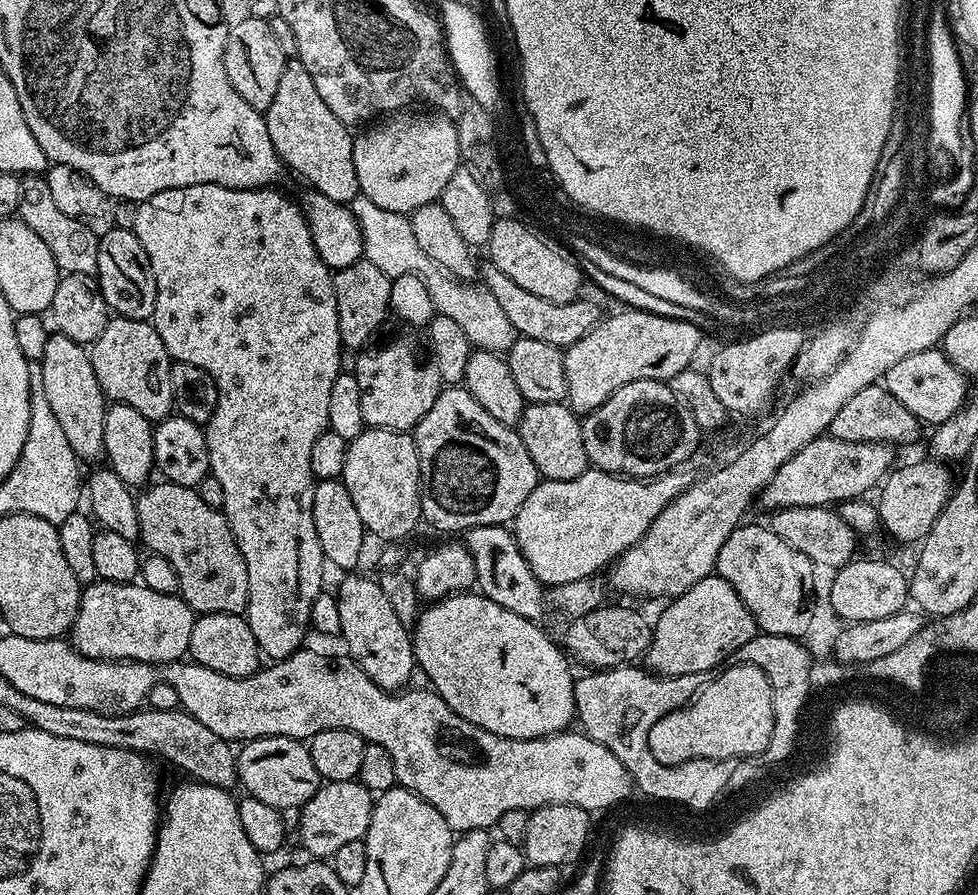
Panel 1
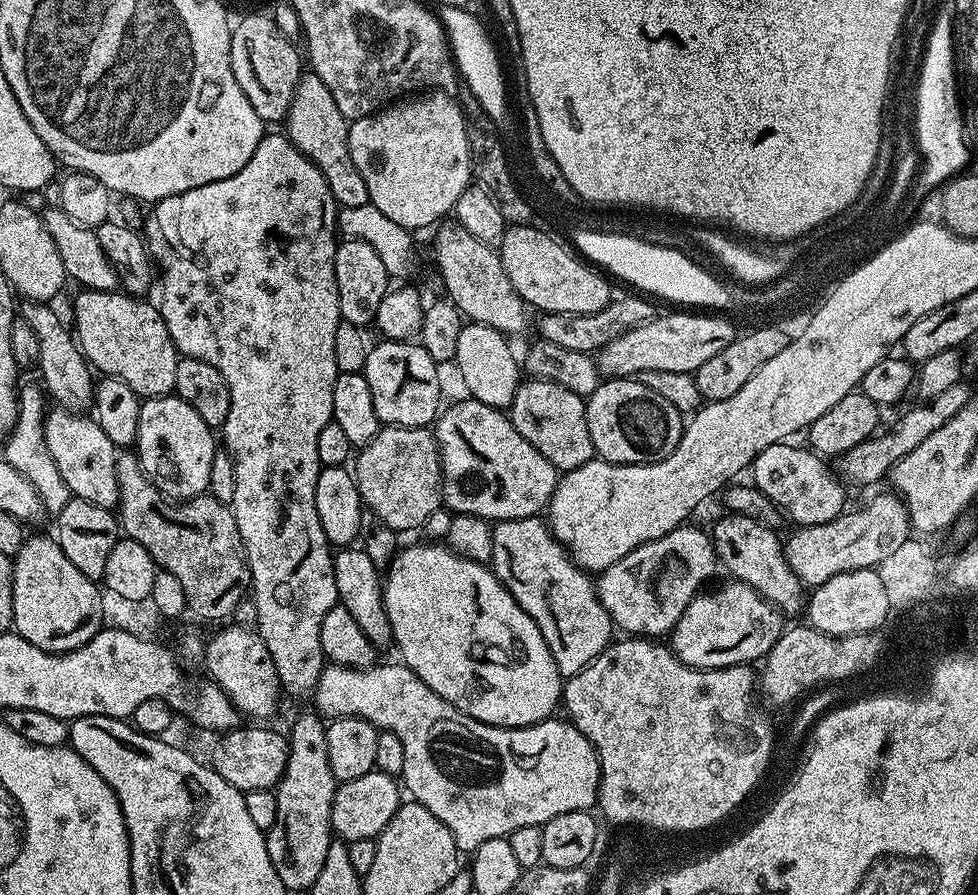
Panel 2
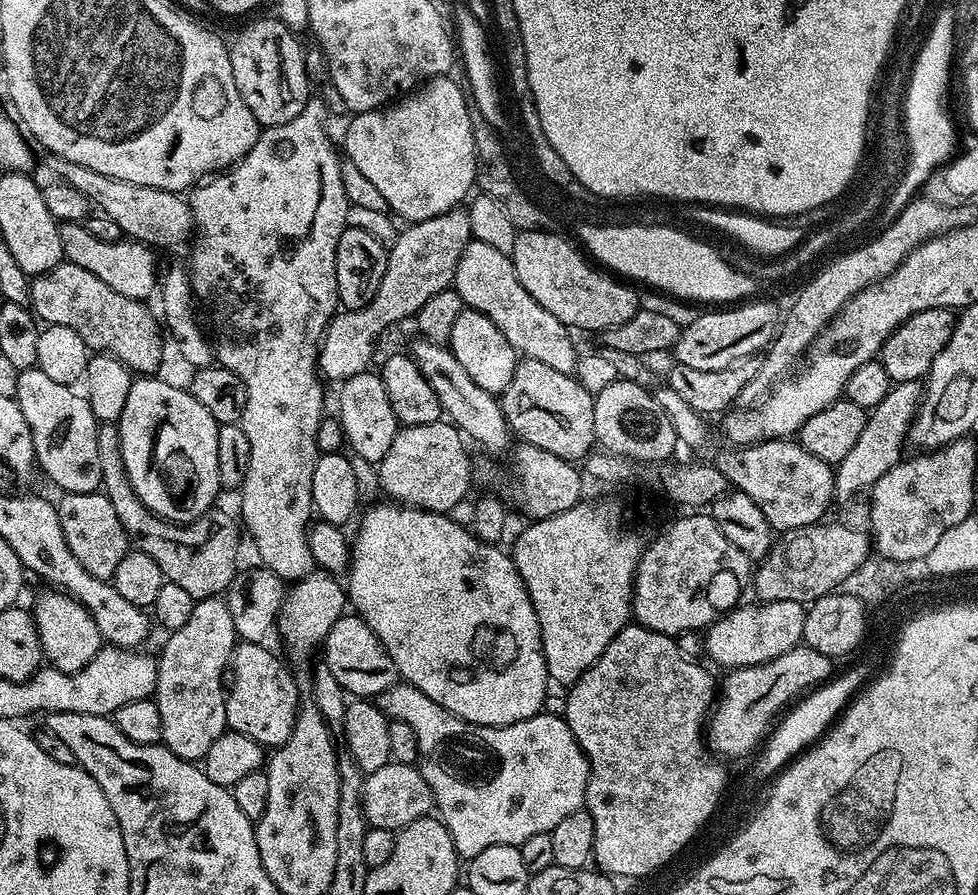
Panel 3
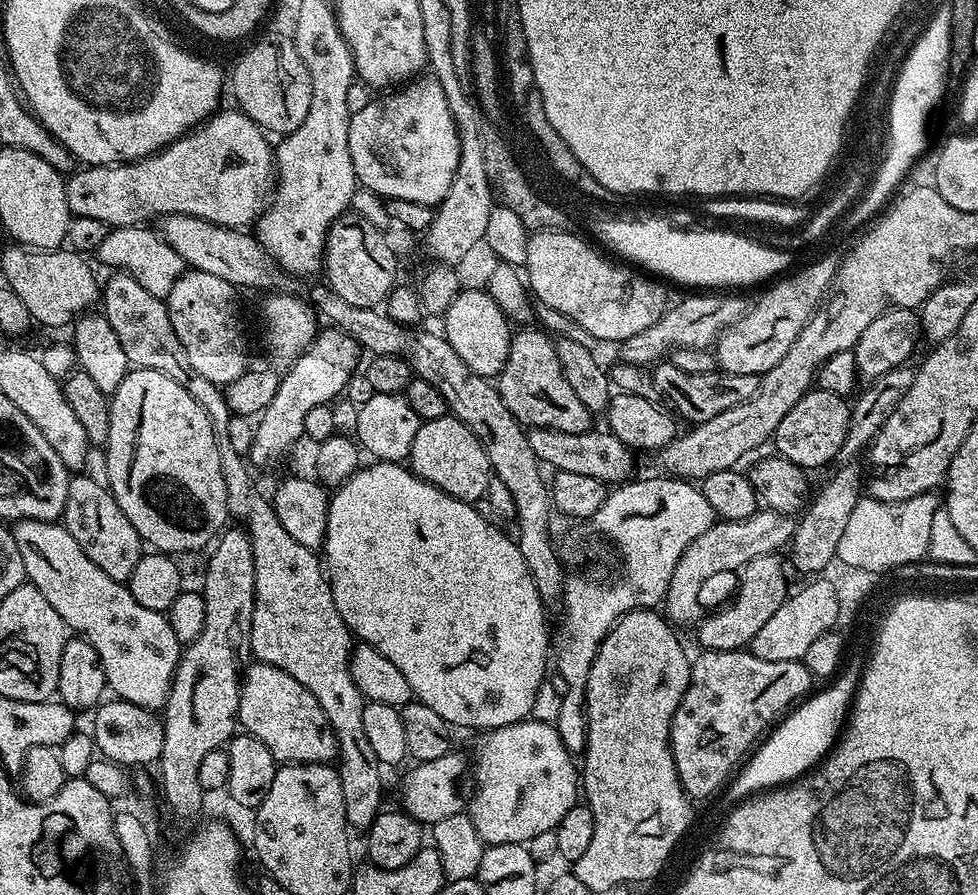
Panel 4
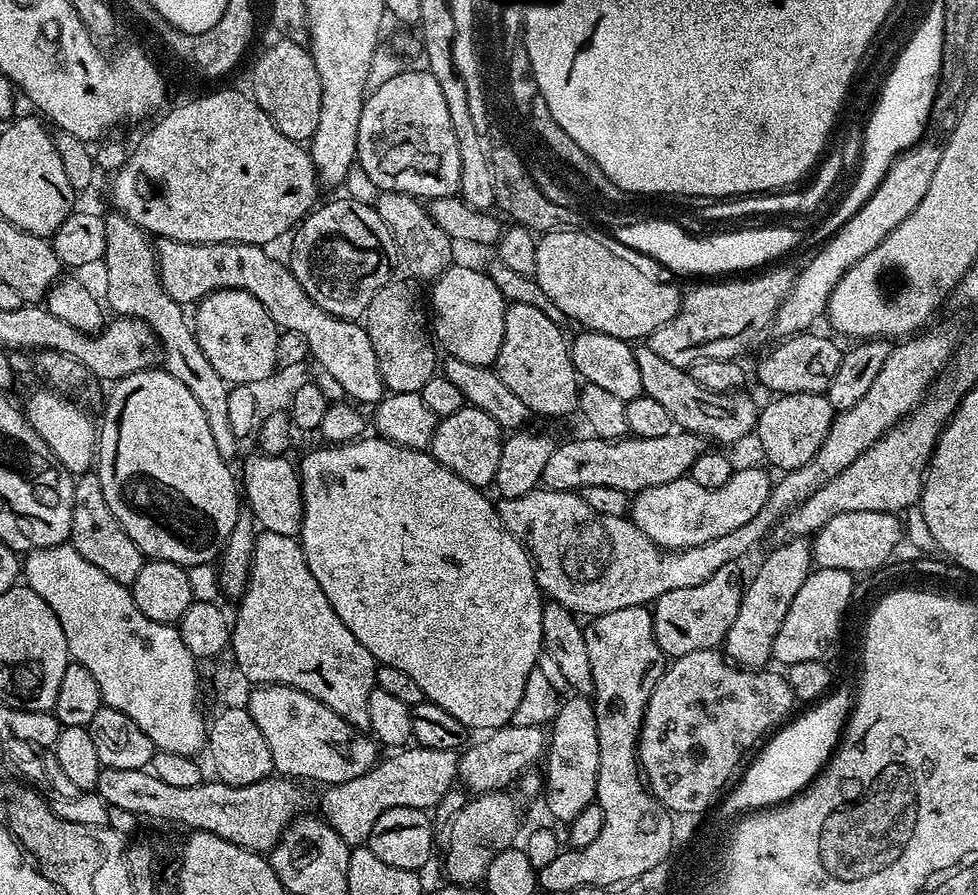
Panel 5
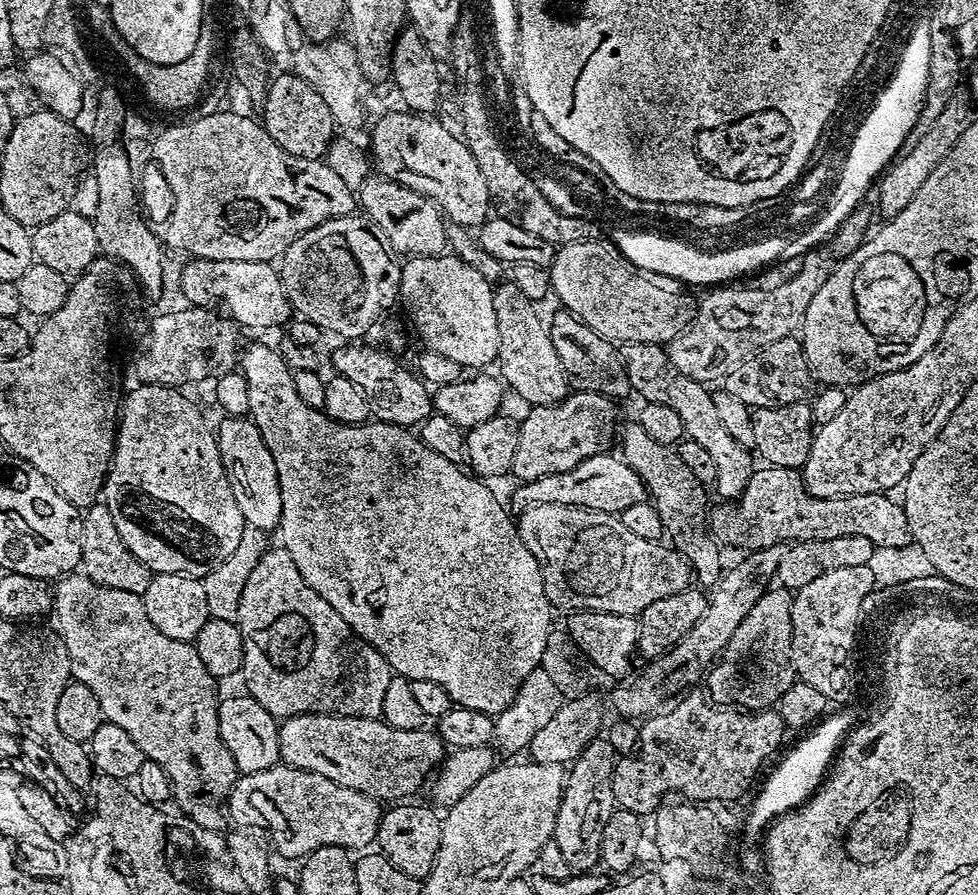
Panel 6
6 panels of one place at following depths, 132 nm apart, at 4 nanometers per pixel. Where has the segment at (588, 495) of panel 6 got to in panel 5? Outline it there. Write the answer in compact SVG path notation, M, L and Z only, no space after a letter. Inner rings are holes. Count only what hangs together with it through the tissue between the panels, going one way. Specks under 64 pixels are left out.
M683 430L667 432L662 438L632 436L618 440L587 439L576 440L573 444L561 443L553 450L542 477L549 489L575 493L590 486L614 486L614 490L635 494L650 486L685 479L696 459L706 451L703 436Z

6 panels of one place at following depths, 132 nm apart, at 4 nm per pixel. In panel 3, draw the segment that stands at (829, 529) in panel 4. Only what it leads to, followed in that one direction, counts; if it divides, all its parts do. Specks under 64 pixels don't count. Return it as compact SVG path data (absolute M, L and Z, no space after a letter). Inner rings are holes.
M921 381L902 382L892 384L888 389L886 398L878 402L867 413L862 435L858 442L854 442L854 450L846 454L840 463L835 465L835 499L852 500L859 492L867 493L890 470L902 459L900 451L906 448L908 432L912 429L912 419L916 417L916 411L920 408L920 397L922 395Z

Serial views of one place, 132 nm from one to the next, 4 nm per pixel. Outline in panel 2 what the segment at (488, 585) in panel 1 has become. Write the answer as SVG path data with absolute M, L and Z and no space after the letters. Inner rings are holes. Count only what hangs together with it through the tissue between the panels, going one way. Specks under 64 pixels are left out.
M540 516L497 520L492 524L492 537L492 572L542 630L561 677L578 674L614 640L613 620L599 600L597 581L575 564Z

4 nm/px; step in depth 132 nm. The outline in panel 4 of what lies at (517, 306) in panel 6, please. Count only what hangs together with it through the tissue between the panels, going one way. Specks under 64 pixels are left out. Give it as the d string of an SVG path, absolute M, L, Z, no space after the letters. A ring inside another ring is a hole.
M524 326L519 331L512 337L506 366L502 366L498 377L500 397L502 402L506 402L510 414L514 414L517 422L528 428L562 430L566 434L589 431L593 427L593 413L582 406L570 382L566 382L553 337L536 326Z

